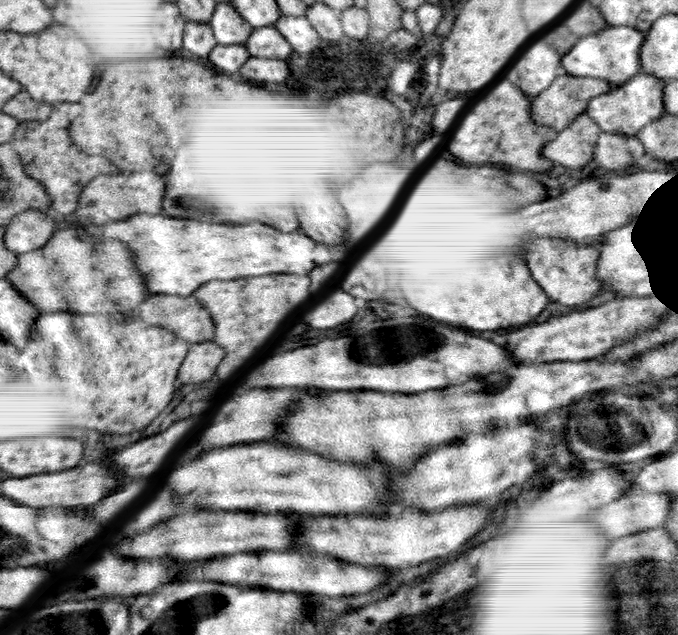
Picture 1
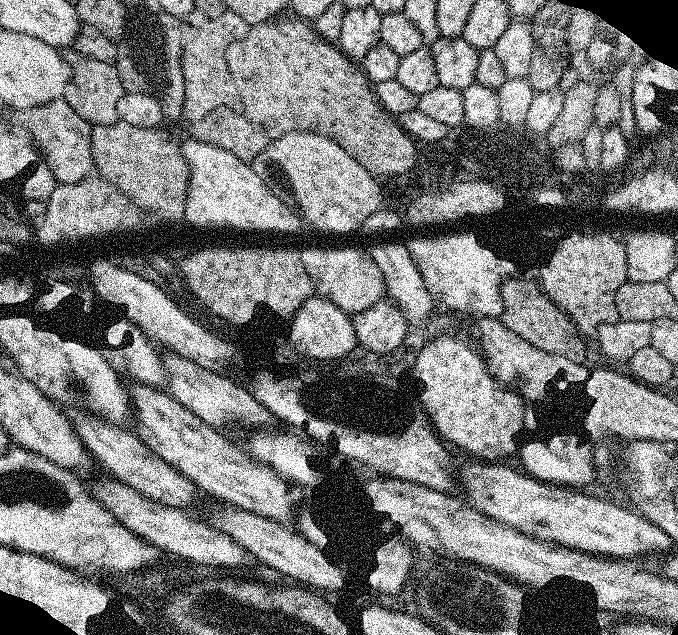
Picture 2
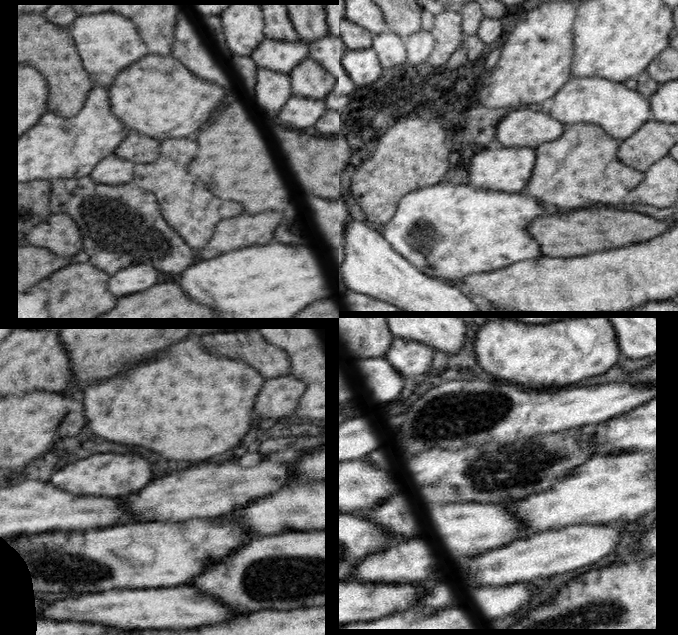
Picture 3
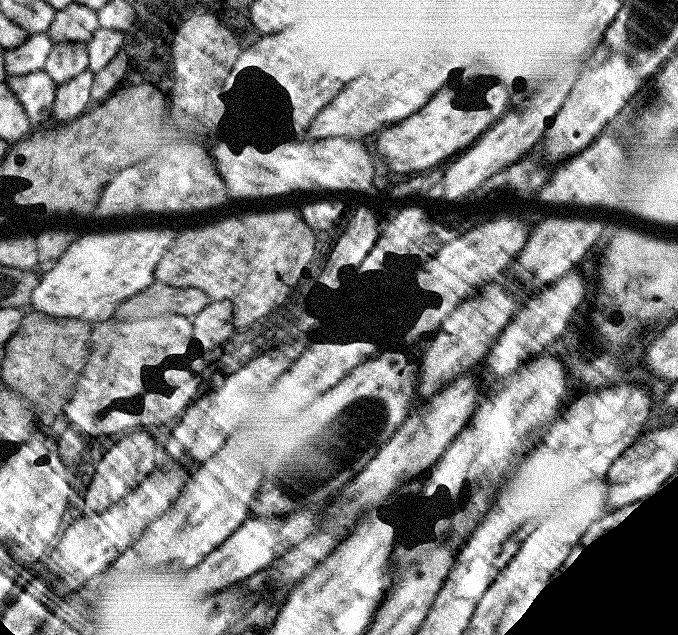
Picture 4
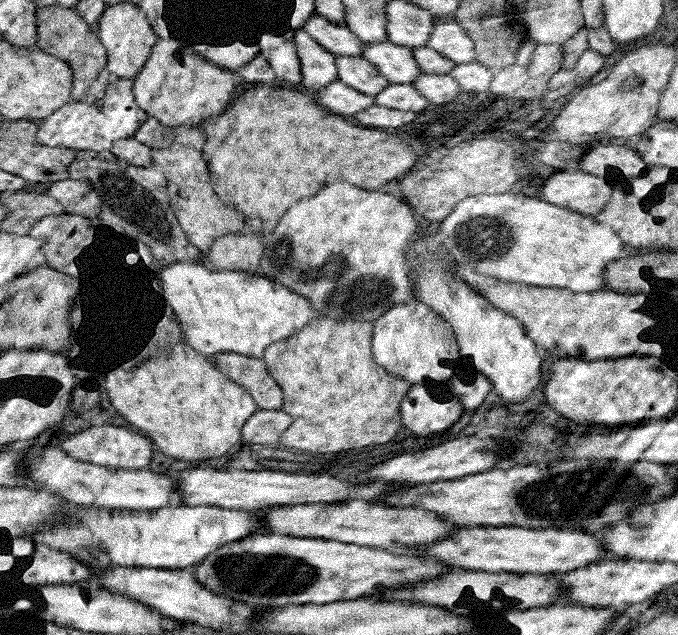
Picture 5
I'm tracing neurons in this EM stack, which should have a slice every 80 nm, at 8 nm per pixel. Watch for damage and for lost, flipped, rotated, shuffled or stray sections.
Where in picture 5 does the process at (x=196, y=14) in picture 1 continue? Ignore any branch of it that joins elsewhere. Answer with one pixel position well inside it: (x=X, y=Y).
(x=339, y=40)

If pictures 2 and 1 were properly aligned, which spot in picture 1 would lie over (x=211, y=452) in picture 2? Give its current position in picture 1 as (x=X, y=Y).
(x=309, y=465)

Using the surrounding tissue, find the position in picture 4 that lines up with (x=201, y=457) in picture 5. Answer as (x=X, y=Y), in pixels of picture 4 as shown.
(x=186, y=398)

